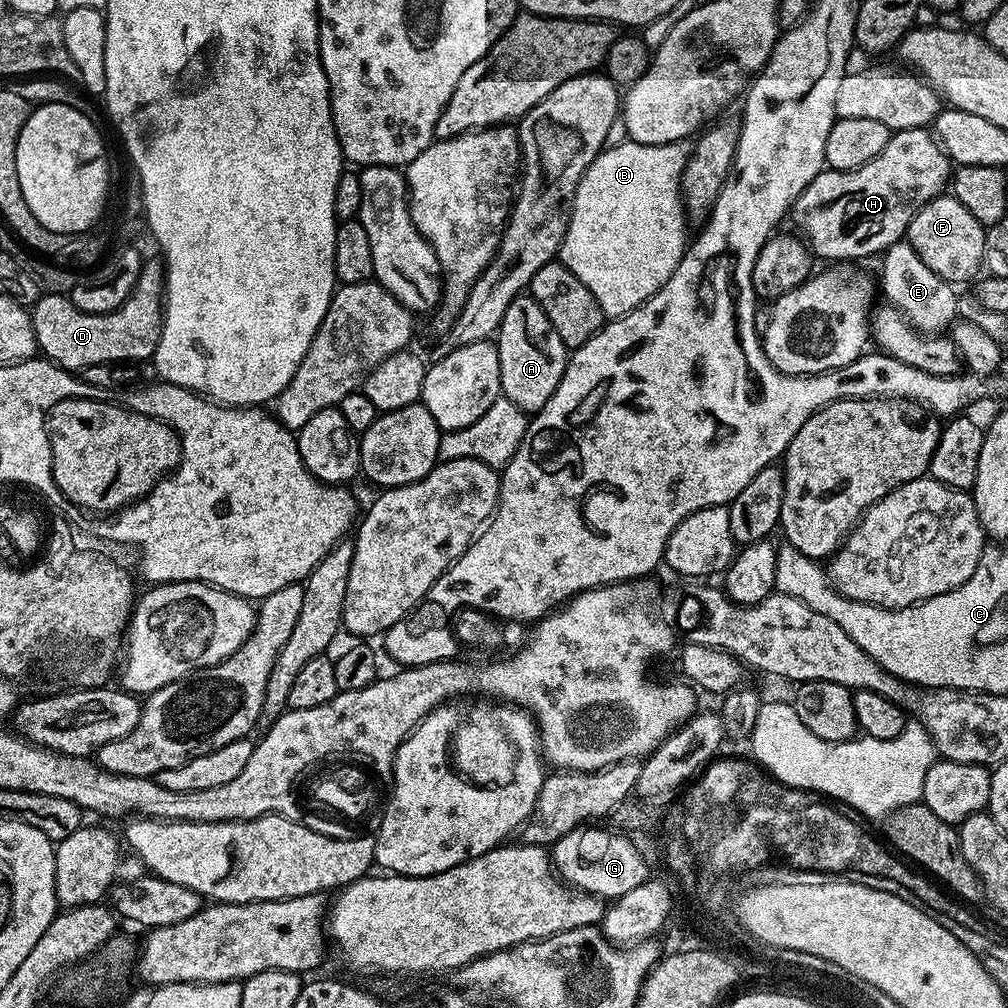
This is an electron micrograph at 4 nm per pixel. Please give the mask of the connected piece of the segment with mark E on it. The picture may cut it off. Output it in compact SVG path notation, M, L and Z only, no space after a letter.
M907 239L884 249L879 260L878 284L884 287L883 299L893 304L917 330L925 334L940 334L957 319L956 311L960 308L956 301L957 289L948 281L938 278L938 274L934 274L934 270L930 270L930 266L918 258L918 250L914 250Z

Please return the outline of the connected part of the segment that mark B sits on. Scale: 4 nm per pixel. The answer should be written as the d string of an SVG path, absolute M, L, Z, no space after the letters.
M633 140L613 148L605 147L582 174L573 198L568 229L558 253L559 263L565 264L594 294L605 317L625 316L642 306L667 280L678 262L682 262L684 249L690 240L689 221L684 211L684 198L680 190L680 176L690 155L687 143L646 146Z

